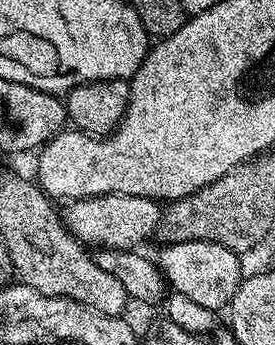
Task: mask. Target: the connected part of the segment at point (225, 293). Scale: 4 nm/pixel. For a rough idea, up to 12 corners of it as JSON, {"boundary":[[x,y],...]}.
{"boundary":[[216,242],[165,245],[173,291],[225,309],[242,284],[239,253]]}

